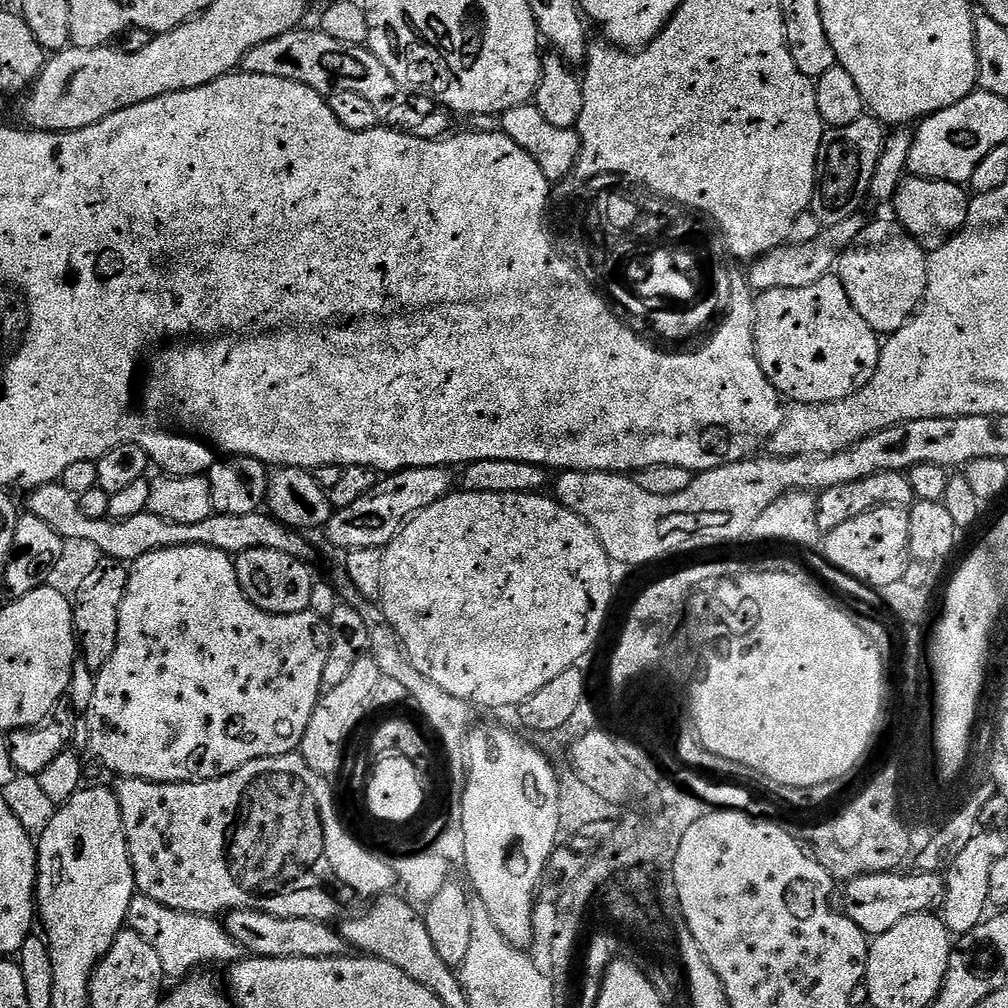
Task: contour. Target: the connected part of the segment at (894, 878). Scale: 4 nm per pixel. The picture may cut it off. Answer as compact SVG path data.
M912 870L909 876L900 876L899 871L886 873L870 874L869 876L855 877L843 885L844 905L842 911L844 915L849 916L856 925L864 931L865 936L875 938L886 934L886 930L898 926L902 918L911 916L923 916L925 914L936 914L944 907L944 876L935 872L922 872Z

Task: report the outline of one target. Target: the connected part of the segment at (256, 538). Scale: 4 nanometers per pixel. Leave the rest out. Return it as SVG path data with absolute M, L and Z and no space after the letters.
M60 483L43 484L27 493L28 508L31 515L42 518L54 534L58 534L66 542L81 540L84 544L93 544L101 553L101 557L121 562L131 562L142 558L142 554L150 554L154 550L173 548L179 544L205 544L214 550L222 550L229 554L239 554L246 550L265 548L278 550L282 554L290 554L295 560L311 561L312 548L308 545L307 535L301 534L295 528L287 528L279 524L267 511L261 510L254 514L213 514L203 522L179 524L170 522L153 512L134 514L134 518L113 520L105 518L86 518L82 514L79 496L70 494L66 486Z

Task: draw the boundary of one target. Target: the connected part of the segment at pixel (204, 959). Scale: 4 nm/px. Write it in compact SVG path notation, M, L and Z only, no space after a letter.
M139 894L131 900L127 925L131 931L141 934L142 938L158 951L165 977L174 978L173 980L187 977L191 971L197 969L194 967L202 963L233 964L244 954L242 947L234 942L219 919L170 910L169 907Z

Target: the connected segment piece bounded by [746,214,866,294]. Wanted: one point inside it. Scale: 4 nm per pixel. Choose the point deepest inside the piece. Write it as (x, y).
(790, 266)

